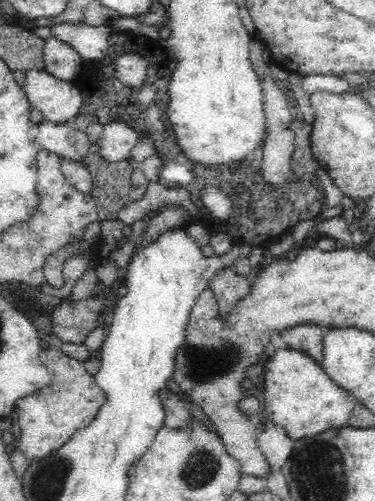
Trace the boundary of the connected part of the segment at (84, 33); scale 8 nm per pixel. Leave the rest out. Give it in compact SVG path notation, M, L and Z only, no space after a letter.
M84 22L50 25L55 38L74 47L84 61L101 61L108 54L108 39L112 26L93 27Z

